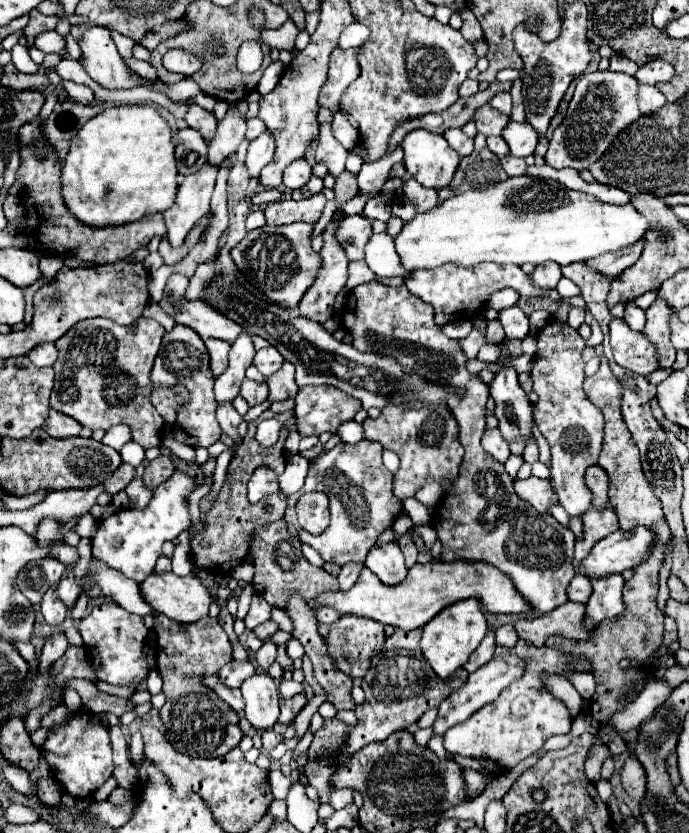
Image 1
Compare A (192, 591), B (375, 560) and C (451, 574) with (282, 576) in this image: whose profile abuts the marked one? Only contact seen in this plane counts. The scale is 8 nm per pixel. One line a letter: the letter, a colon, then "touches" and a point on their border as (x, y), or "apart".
A: apart
B: apart
C: touches (323, 594)

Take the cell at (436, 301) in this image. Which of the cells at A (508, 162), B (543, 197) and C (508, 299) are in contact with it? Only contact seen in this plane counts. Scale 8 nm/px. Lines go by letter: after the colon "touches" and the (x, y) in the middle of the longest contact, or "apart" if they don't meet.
A: apart
B: touches (465, 266)
C: touches (502, 290)

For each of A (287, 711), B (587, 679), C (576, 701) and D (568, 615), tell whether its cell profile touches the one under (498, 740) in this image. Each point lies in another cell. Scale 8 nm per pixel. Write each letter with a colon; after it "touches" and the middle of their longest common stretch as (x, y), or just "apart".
A: apart
B: touches (578, 672)
C: touches (553, 692)
D: touches (531, 643)

